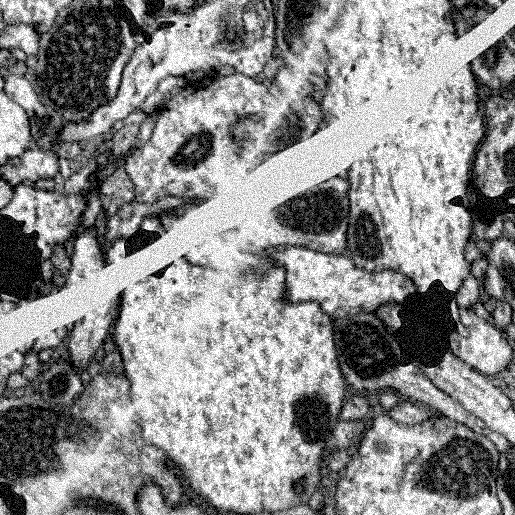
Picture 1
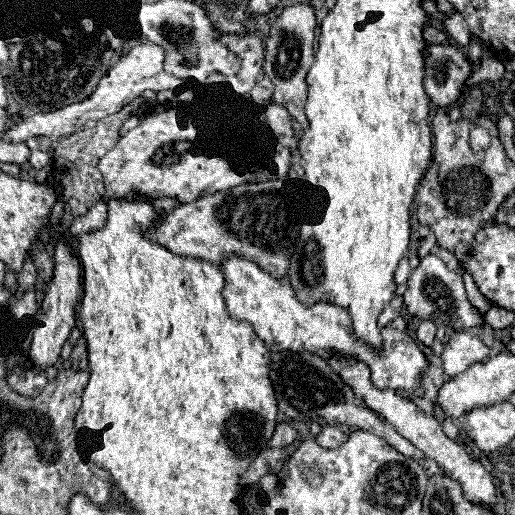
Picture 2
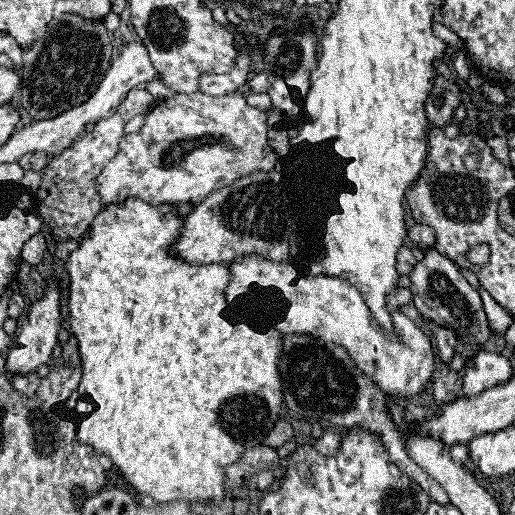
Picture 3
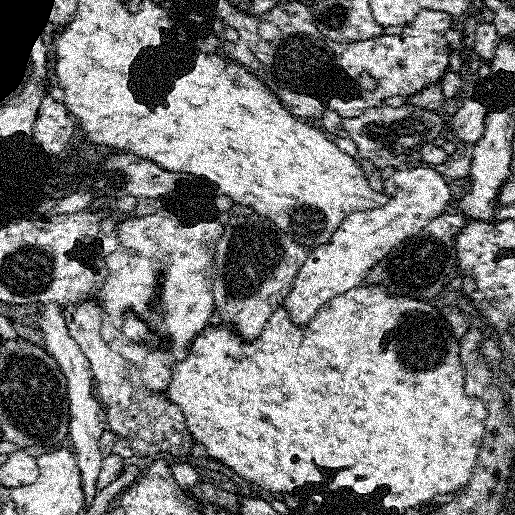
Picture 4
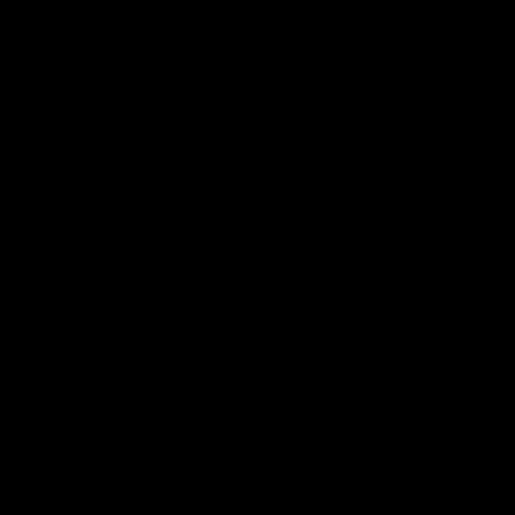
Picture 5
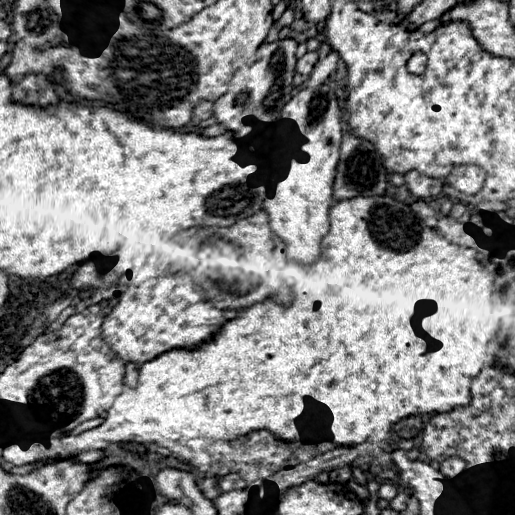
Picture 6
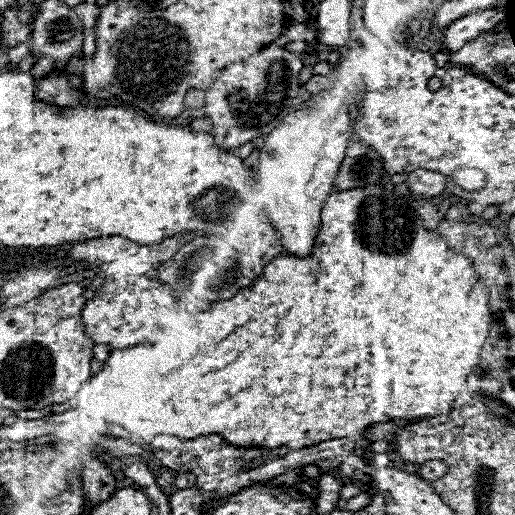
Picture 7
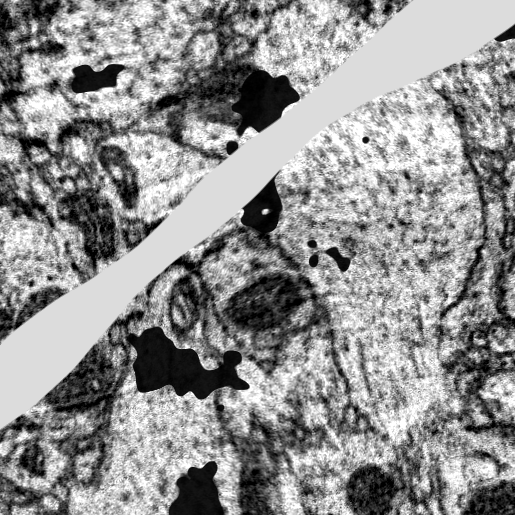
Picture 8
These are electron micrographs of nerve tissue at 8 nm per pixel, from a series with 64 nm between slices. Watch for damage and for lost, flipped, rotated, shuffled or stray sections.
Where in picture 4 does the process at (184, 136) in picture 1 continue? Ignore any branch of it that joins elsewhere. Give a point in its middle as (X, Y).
(165, 271)

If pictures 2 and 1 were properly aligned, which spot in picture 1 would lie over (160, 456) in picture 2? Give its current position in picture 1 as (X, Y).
(231, 439)

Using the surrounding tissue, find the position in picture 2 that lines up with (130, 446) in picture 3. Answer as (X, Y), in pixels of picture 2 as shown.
(133, 462)

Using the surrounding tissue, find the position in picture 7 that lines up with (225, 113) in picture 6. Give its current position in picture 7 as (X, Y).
(217, 106)

